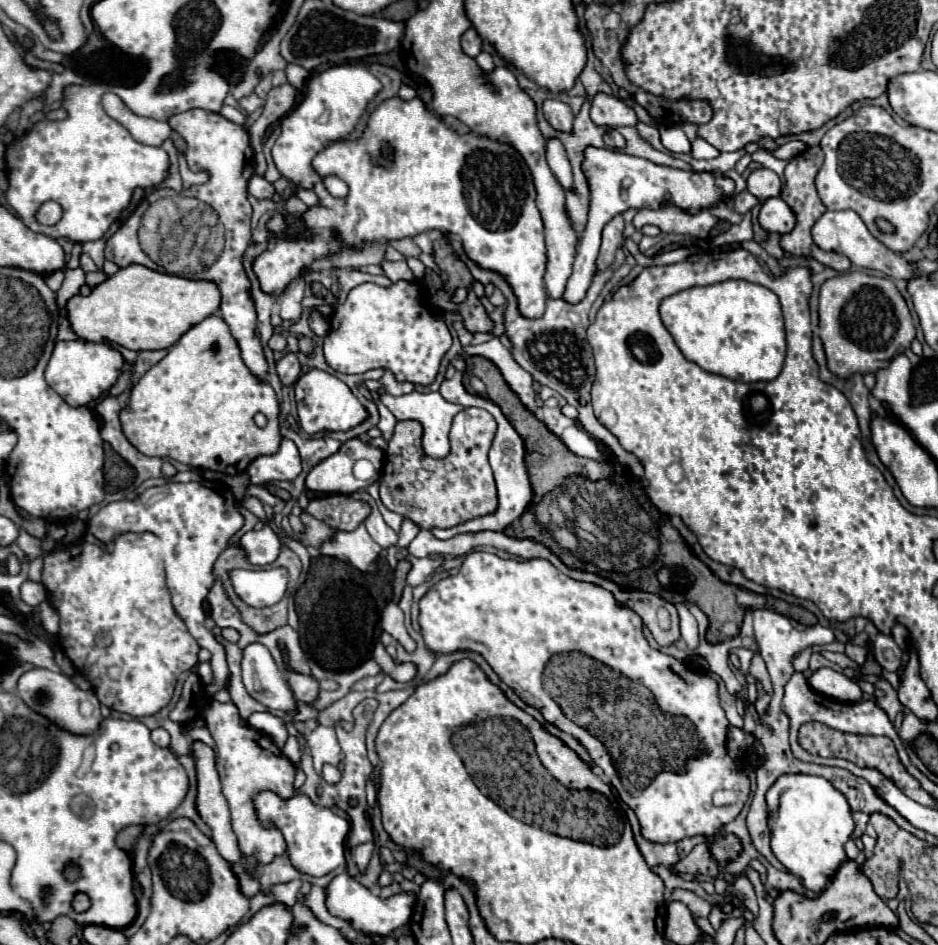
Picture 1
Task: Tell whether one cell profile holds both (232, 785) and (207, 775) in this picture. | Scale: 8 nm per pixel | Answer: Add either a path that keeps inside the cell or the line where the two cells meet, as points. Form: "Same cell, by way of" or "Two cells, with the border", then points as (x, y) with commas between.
Two cells, with the border (217, 757), (216, 769), (220, 778), (220, 787), (222, 788), (224, 799), (227, 799), (228, 802), (232, 829), (236, 834), (242, 855)

